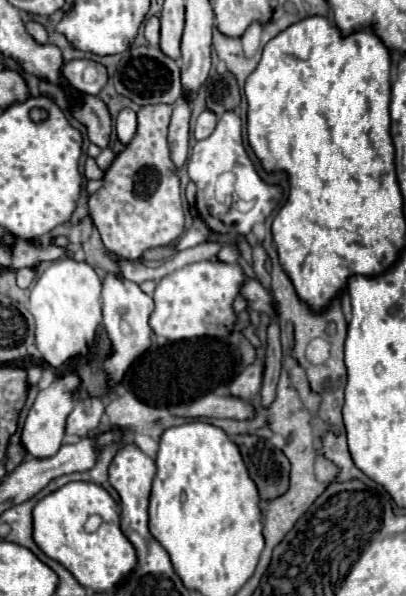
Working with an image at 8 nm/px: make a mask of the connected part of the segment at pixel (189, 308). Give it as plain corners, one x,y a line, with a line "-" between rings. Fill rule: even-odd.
201,261
185,265
163,277
155,287
155,311
149,325
157,335
170,342
193,337
227,337
235,321
231,303
239,295
243,279
245,275
237,263
227,265
219,261

